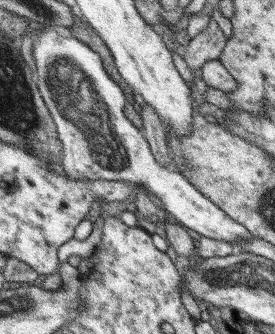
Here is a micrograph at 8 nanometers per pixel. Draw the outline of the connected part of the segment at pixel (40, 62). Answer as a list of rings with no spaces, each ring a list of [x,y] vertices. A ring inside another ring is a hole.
[[[41,27],[32,43],[32,59],[37,91],[62,145],[63,172],[74,180],[90,178],[130,182],[139,187],[148,185],[163,211],[202,237],[228,243],[253,237],[245,226],[214,205],[183,174],[168,171],[152,157],[152,150],[148,149],[140,131],[124,117],[122,107],[126,101],[120,87],[110,81],[94,51],[76,39],[60,37],[52,27]]]

